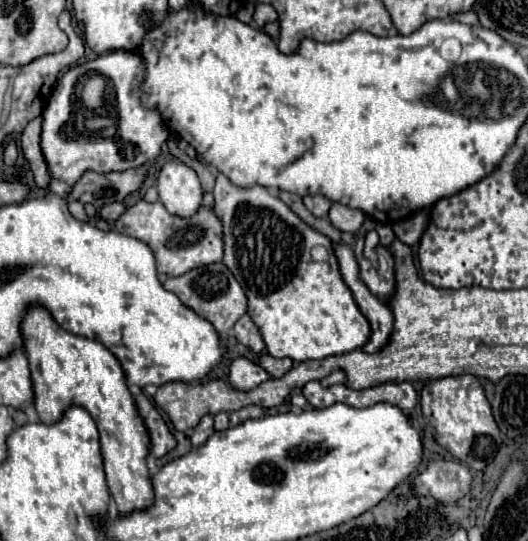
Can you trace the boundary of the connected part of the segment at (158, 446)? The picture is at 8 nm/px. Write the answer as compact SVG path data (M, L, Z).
M138 395L136 397L136 405L138 405L138 411L140 411L140 417L144 419L146 427L148 427L148 433L150 433L150 443L152 443L152 449L150 449L150 455L152 457L164 457L168 451L172 451L178 441L176 437L172 435L172 431L168 429L166 421L162 419L162 415L156 411L156 407L150 403L148 397L144 395Z

